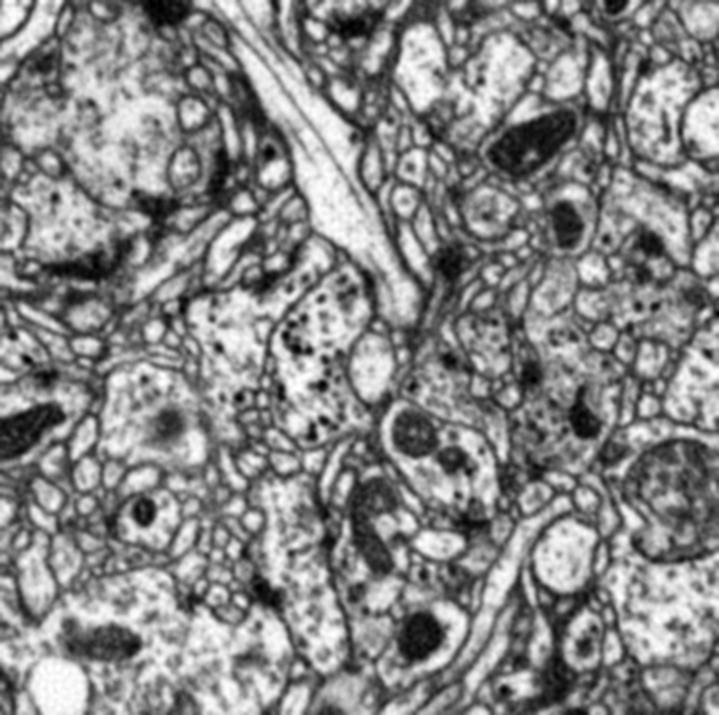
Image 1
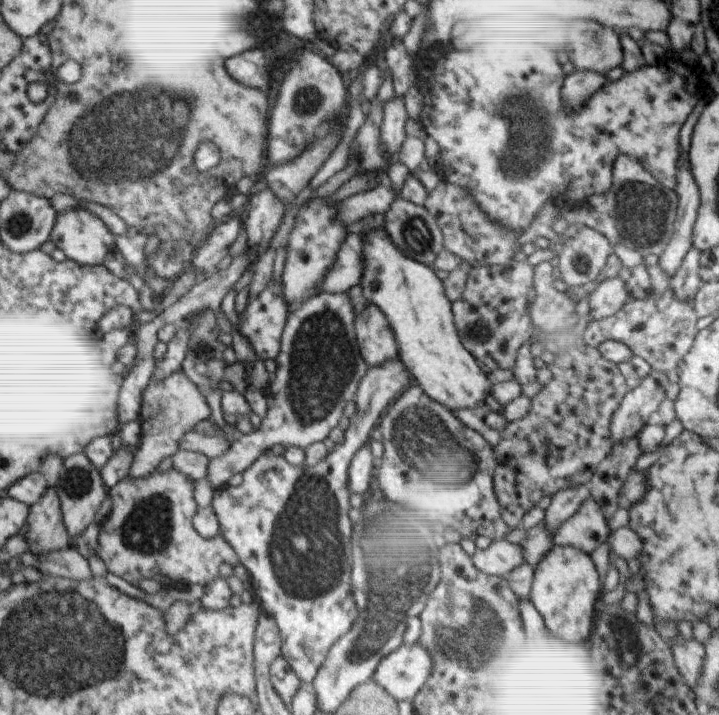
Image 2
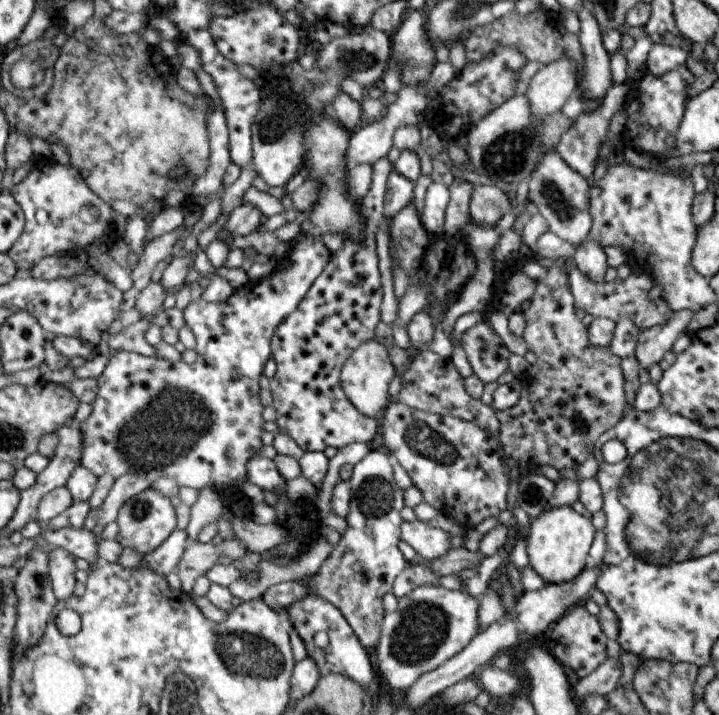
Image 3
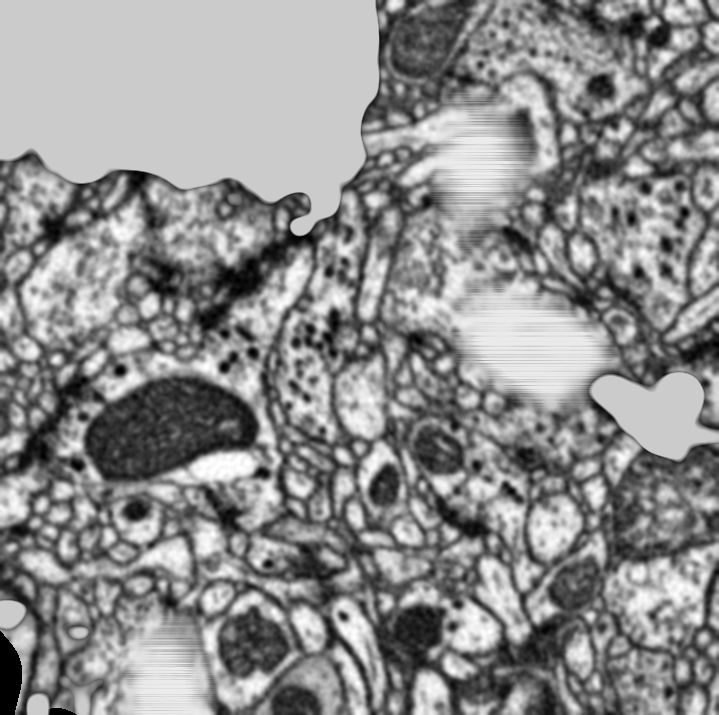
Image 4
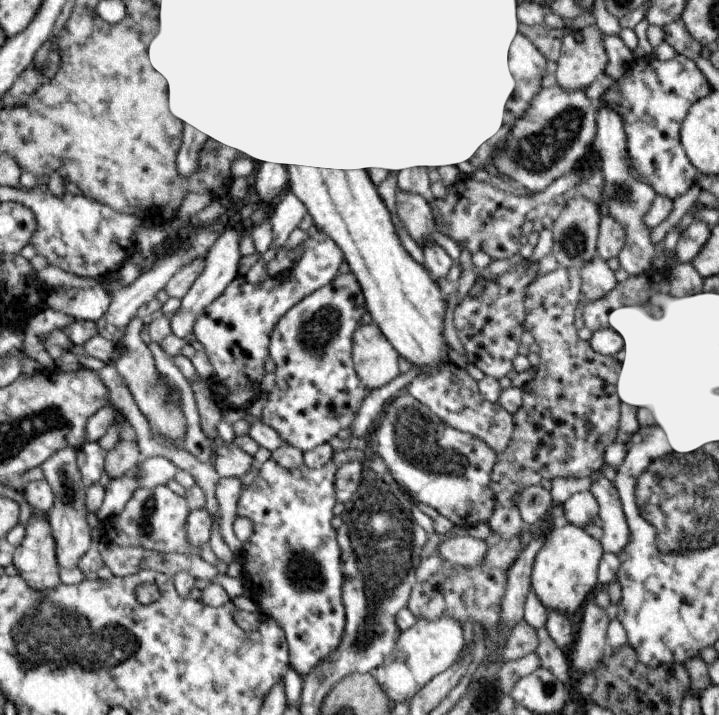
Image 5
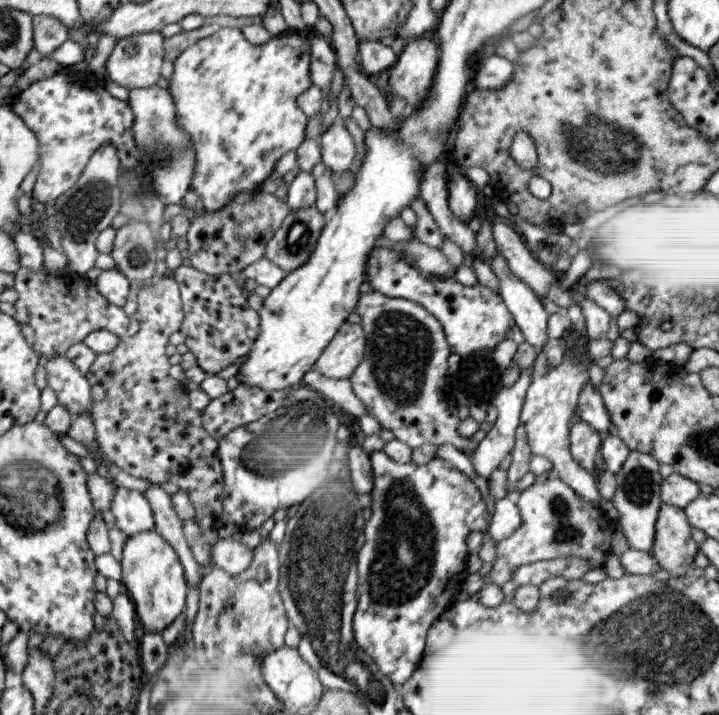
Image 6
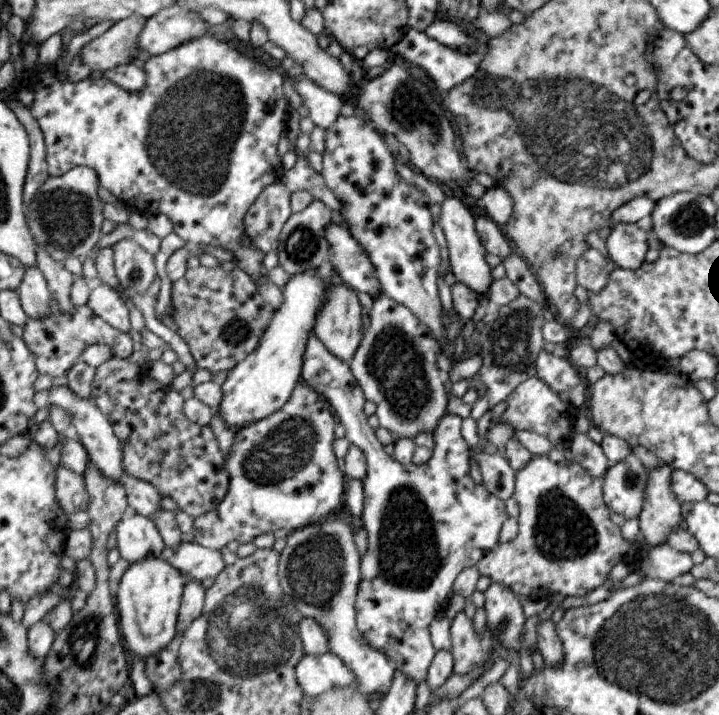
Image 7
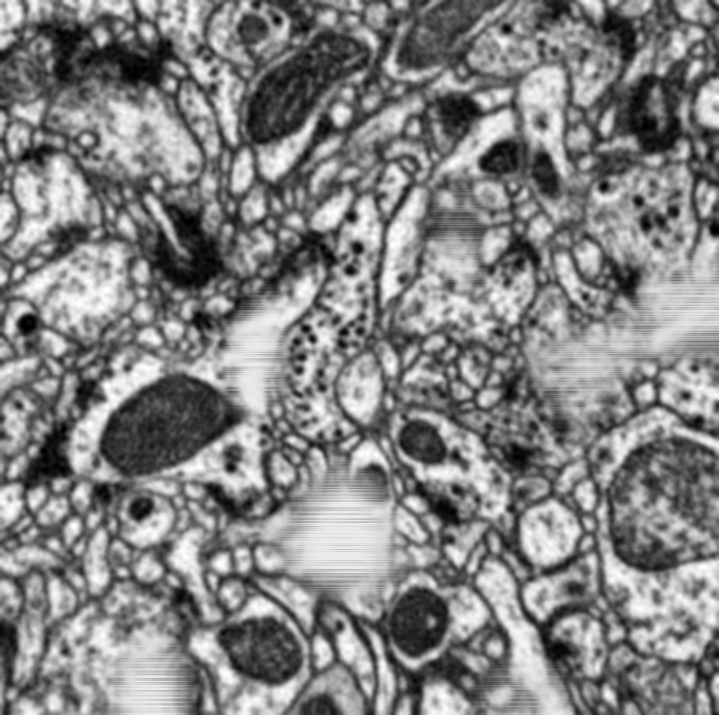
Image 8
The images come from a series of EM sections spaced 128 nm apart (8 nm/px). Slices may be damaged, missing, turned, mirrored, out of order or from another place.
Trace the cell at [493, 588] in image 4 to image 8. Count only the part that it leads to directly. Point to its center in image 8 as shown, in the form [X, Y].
[532, 672]

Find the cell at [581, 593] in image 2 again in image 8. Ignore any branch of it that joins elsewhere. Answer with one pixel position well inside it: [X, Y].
[548, 531]

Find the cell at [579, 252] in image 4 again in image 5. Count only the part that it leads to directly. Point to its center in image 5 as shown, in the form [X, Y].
[598, 279]

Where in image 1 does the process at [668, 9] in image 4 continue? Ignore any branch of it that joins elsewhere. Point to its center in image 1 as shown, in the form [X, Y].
[703, 18]

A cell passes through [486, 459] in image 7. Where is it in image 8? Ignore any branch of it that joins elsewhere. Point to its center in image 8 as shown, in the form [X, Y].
[316, 349]

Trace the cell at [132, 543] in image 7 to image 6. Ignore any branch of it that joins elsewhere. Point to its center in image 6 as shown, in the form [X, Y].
[132, 513]

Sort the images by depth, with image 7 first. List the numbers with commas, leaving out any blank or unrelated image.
7, 2, 6, 5, 1, 3, 8, 4

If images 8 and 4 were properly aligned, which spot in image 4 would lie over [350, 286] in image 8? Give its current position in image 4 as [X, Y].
[340, 268]

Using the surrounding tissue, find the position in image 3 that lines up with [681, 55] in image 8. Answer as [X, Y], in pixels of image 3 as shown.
[675, 64]

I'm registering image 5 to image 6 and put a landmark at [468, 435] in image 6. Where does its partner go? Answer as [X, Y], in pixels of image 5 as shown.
[248, 436]

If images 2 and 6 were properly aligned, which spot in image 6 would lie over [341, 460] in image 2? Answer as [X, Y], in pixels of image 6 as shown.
[375, 457]

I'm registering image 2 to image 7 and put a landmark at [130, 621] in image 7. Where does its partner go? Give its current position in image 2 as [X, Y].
[588, 621]

